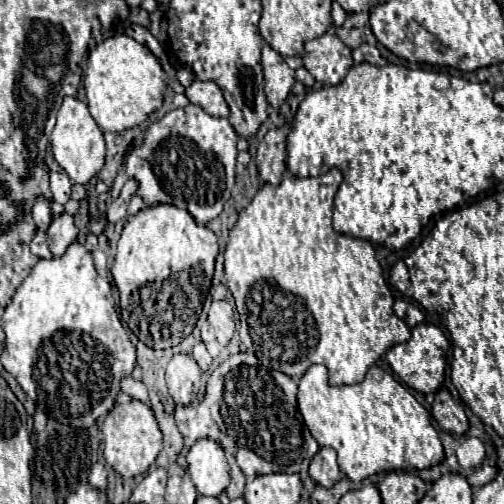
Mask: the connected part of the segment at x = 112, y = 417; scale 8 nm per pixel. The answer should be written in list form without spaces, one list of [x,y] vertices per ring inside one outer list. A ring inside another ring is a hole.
[[[130,399],[128,403],[114,405],[108,415],[100,421],[100,431],[104,435],[104,459],[114,467],[124,479],[132,479],[136,475],[144,475],[148,467],[154,463],[156,455],[162,451],[162,433],[156,421],[154,411],[138,399]]]

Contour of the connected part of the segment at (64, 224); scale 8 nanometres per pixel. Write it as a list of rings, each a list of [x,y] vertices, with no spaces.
[[[62,213],[62,215],[54,215],[52,217],[52,223],[46,231],[48,235],[48,245],[50,245],[50,251],[54,257],[60,257],[60,253],[66,251],[66,247],[76,241],[76,235],[78,235],[78,229],[74,225],[74,219],[72,215],[68,213]]]

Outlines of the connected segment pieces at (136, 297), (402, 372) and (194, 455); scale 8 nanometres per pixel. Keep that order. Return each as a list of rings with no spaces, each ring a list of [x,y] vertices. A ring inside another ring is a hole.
[[[154,203],[126,221],[112,265],[112,277],[120,291],[122,319],[140,341],[154,349],[170,347],[168,325],[174,315],[198,319],[214,275],[216,255],[218,239],[214,231],[198,225],[186,209]]]
[[[420,323],[412,329],[412,337],[406,343],[394,345],[386,353],[386,361],[390,363],[392,371],[414,391],[418,393],[436,393],[438,387],[444,381],[446,371],[446,355],[450,349],[450,341],[444,337],[444,333],[430,323]]]
[[[198,439],[188,455],[188,471],[200,495],[218,497],[230,482],[224,449],[212,439]]]

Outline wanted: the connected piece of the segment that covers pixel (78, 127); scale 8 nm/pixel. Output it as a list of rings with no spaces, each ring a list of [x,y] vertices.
[[[64,97],[62,107],[58,111],[56,127],[50,135],[52,153],[56,163],[68,173],[74,183],[88,183],[102,167],[104,167],[104,137],[94,117],[88,111],[88,105],[76,97]]]

